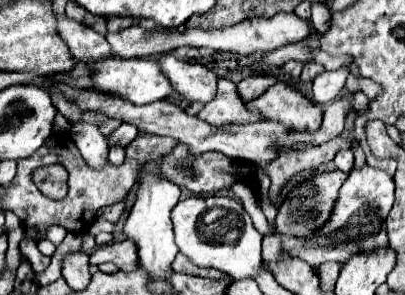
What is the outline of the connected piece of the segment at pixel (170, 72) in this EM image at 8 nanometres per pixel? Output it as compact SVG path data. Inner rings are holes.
M167 54L159 60L163 72L173 82L177 92L185 96L187 100L197 102L211 102L215 98L215 86L217 86L217 74L213 74L209 68L197 64L197 62L185 62L177 60L173 54Z

